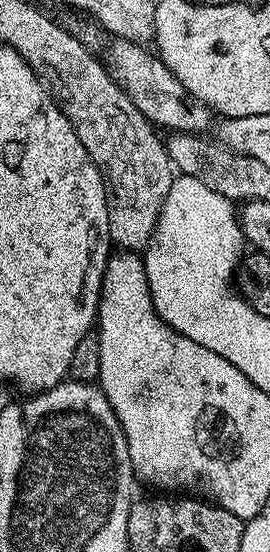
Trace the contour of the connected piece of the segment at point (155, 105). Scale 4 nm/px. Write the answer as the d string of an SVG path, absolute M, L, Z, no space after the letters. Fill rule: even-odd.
M113 38L104 49L103 60L113 81L127 94L127 98L131 98L139 114L143 114L150 124L161 130L169 128L170 133L208 133L209 123L211 128L215 120L213 109L199 102L199 98L195 98L195 94L191 94L191 90L187 90L187 86L183 86L175 74L171 74L161 57L148 47Z

